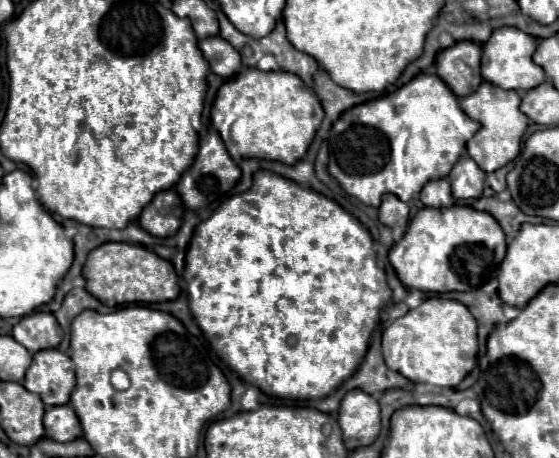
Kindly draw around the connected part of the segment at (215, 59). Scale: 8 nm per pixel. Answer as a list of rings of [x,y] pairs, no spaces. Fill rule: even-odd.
[[[210,37],[198,43],[198,49],[202,51],[204,59],[210,63],[212,73],[220,75],[220,77],[232,77],[240,71],[242,63],[240,63],[240,53],[222,37]]]

